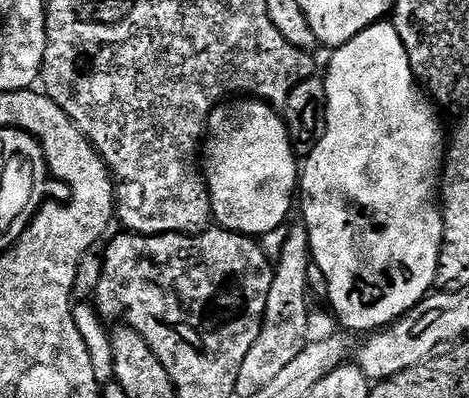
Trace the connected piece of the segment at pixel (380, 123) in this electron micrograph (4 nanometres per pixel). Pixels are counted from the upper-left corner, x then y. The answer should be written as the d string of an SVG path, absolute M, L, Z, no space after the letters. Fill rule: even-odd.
M380 21L366 27L357 37L345 45L334 48L331 64L327 67L327 127L317 145L301 163L301 203L303 199L302 226L307 228L307 240L311 243L311 258L314 266L327 278L327 295L331 298L330 310L351 331L374 333L402 319L418 303L427 298L435 287L435 274L443 244L443 213L437 196L441 191L441 172L445 162L445 131L439 128L439 119L432 100L421 90L415 78L409 53L397 33L394 22Z

